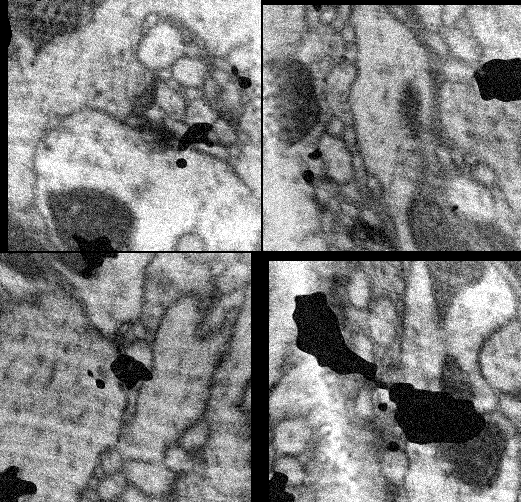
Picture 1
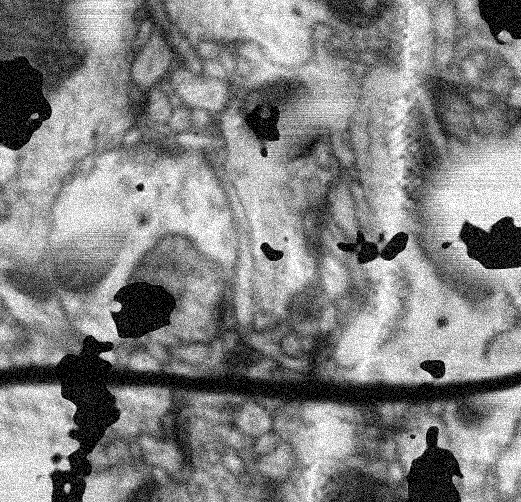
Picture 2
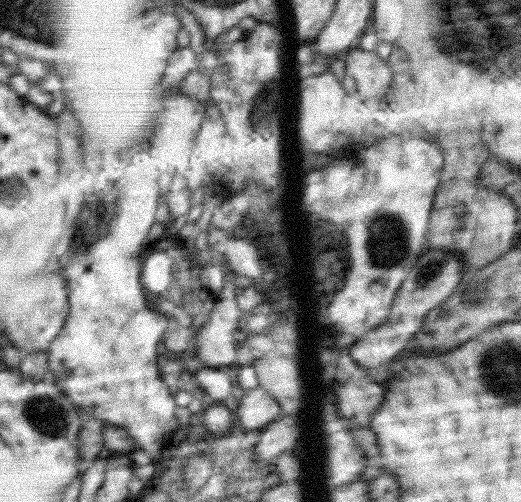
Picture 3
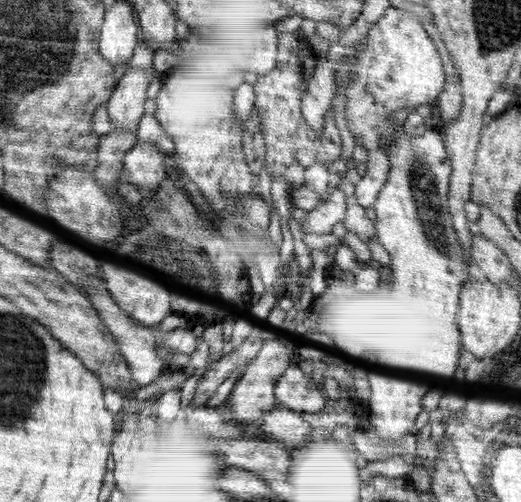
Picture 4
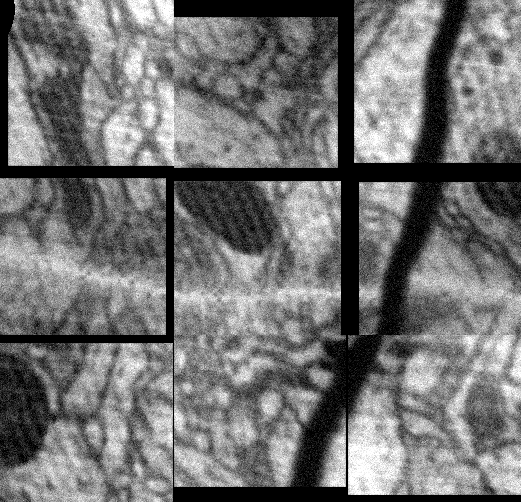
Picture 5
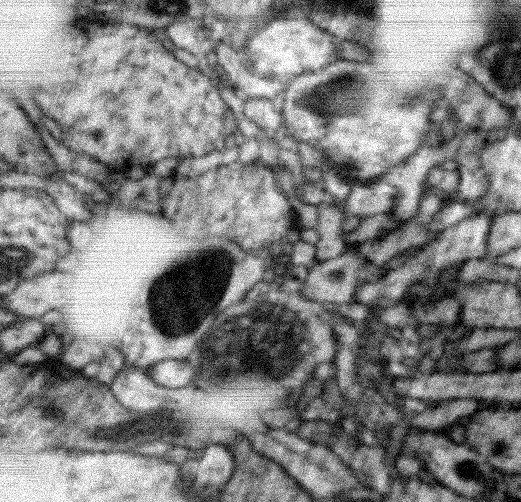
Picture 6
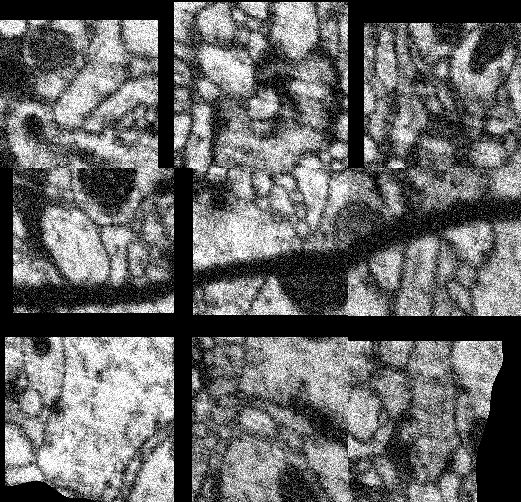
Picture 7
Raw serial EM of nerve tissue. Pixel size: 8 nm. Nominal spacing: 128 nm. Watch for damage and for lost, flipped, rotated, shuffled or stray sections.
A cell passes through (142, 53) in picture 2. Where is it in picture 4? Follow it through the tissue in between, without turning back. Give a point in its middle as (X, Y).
(127, 104)

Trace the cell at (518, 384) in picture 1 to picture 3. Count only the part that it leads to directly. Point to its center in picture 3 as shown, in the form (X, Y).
(36, 308)

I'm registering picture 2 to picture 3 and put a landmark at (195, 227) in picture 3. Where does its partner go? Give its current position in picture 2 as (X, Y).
(342, 270)

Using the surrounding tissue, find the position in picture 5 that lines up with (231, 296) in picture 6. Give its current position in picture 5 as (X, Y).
(227, 257)

